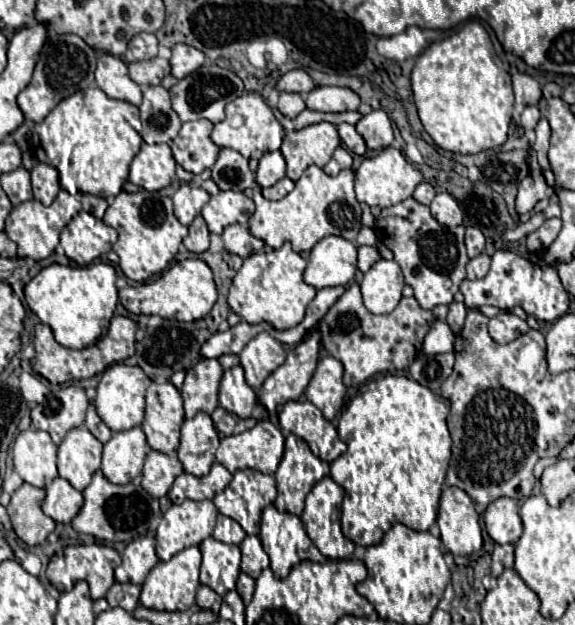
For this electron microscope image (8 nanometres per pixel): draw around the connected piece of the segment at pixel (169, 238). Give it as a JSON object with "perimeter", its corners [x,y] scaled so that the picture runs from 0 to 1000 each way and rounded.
{"perimeter":[[[210,306],[190,328],[179,354],[207,370],[207,382],[197,392],[197,402],[207,408],[210,434],[231,450],[256,450],[280,437],[301,418],[315,386],[325,379],[325,363],[315,360],[301,344],[297,318],[277,306]]]}

